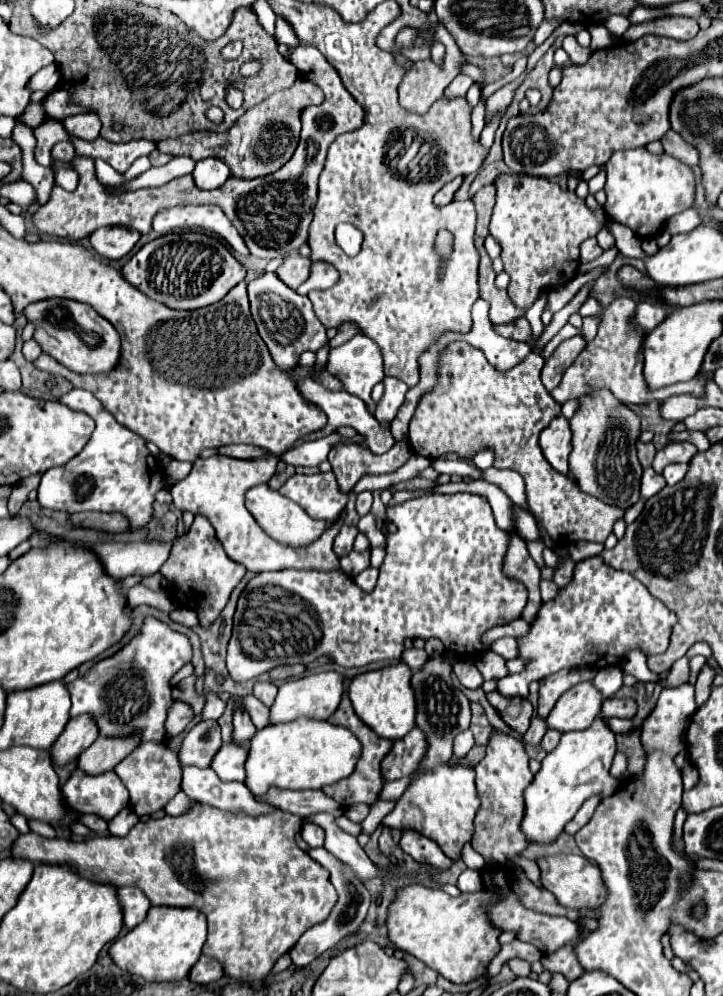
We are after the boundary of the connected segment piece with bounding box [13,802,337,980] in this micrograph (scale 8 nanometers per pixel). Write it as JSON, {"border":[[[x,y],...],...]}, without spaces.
{"border":[[[193,802],[193,806],[181,814],[181,816],[163,816],[159,820],[147,820],[147,822],[139,822],[125,838],[117,838],[117,836],[107,836],[107,838],[91,838],[91,840],[83,840],[83,842],[73,842],[73,840],[45,840],[33,832],[29,834],[21,834],[13,844],[13,856],[15,858],[29,858],[35,864],[39,862],[51,862],[51,864],[73,864],[77,866],[79,874],[83,878],[89,878],[93,882],[101,882],[101,884],[115,884],[115,886],[139,886],[147,898],[151,898],[153,906],[181,906],[181,908],[197,908],[207,916],[209,922],[209,936],[207,942],[203,946],[203,954],[209,958],[219,960],[225,966],[225,974],[235,978],[235,980],[263,980],[271,968],[275,966],[275,962],[279,960],[279,956],[287,954],[295,942],[309,930],[309,926],[315,926],[317,922],[321,922],[321,918],[325,918],[325,914],[329,914],[329,910],[333,908],[333,902],[337,900],[337,892],[333,890],[331,882],[329,882],[329,872],[315,862],[307,852],[303,852],[297,842],[295,842],[295,834],[301,830],[303,818],[297,818],[297,814],[289,814],[289,812],[271,812],[271,814],[261,814],[261,816],[249,816],[245,812],[221,812],[217,808],[205,806],[201,802]]]}

